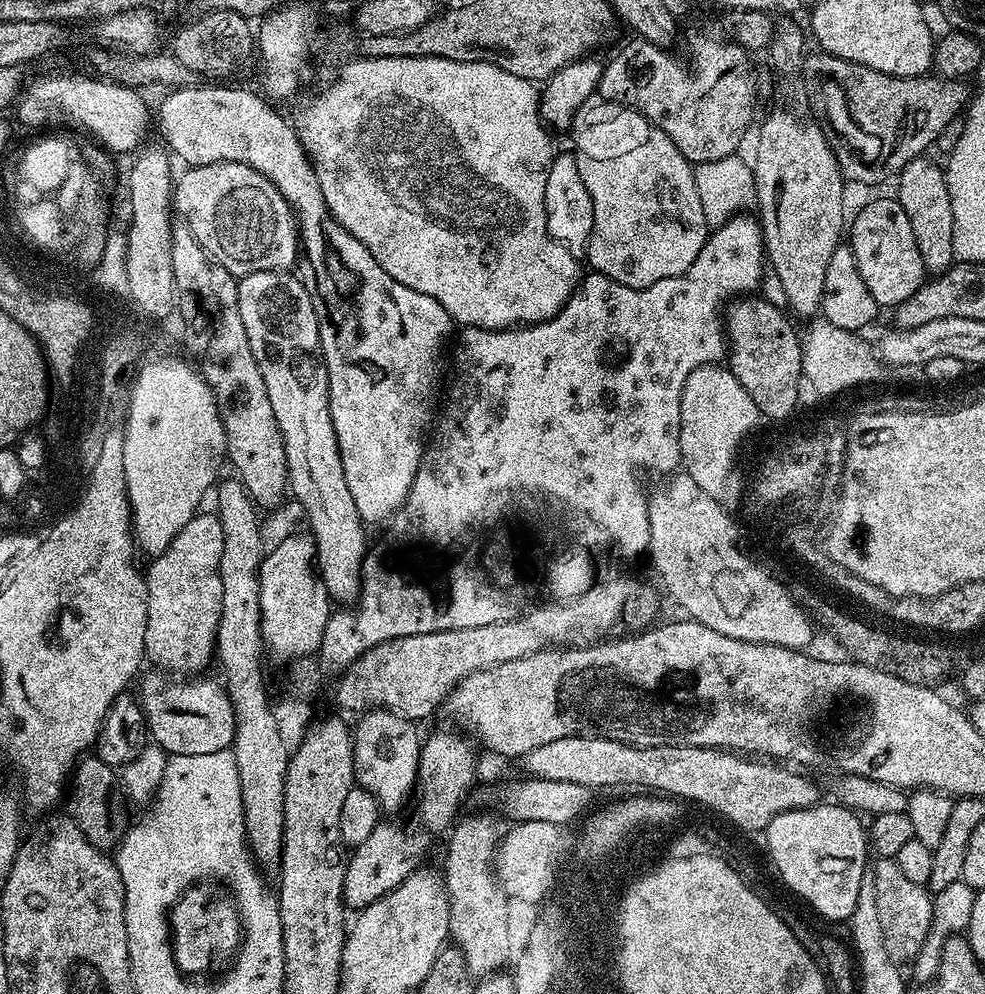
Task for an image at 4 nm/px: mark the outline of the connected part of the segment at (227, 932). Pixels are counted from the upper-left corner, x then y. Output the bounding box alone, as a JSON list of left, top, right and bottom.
[170,882,242,974]

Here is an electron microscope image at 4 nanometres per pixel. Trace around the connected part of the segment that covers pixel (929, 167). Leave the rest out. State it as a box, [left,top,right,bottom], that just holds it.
[894,155,954,274]

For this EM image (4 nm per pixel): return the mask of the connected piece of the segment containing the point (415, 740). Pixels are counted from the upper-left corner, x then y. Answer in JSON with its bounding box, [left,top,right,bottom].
[353,710,422,813]

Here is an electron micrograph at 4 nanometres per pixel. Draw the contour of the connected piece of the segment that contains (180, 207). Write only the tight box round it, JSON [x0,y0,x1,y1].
[172,160,298,278]

